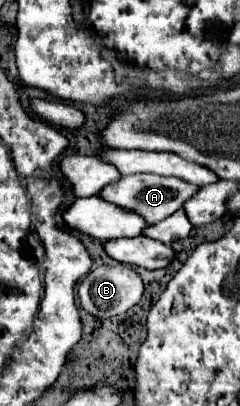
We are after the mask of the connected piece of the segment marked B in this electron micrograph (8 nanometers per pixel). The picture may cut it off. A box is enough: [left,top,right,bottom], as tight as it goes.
[78,263,144,319]

